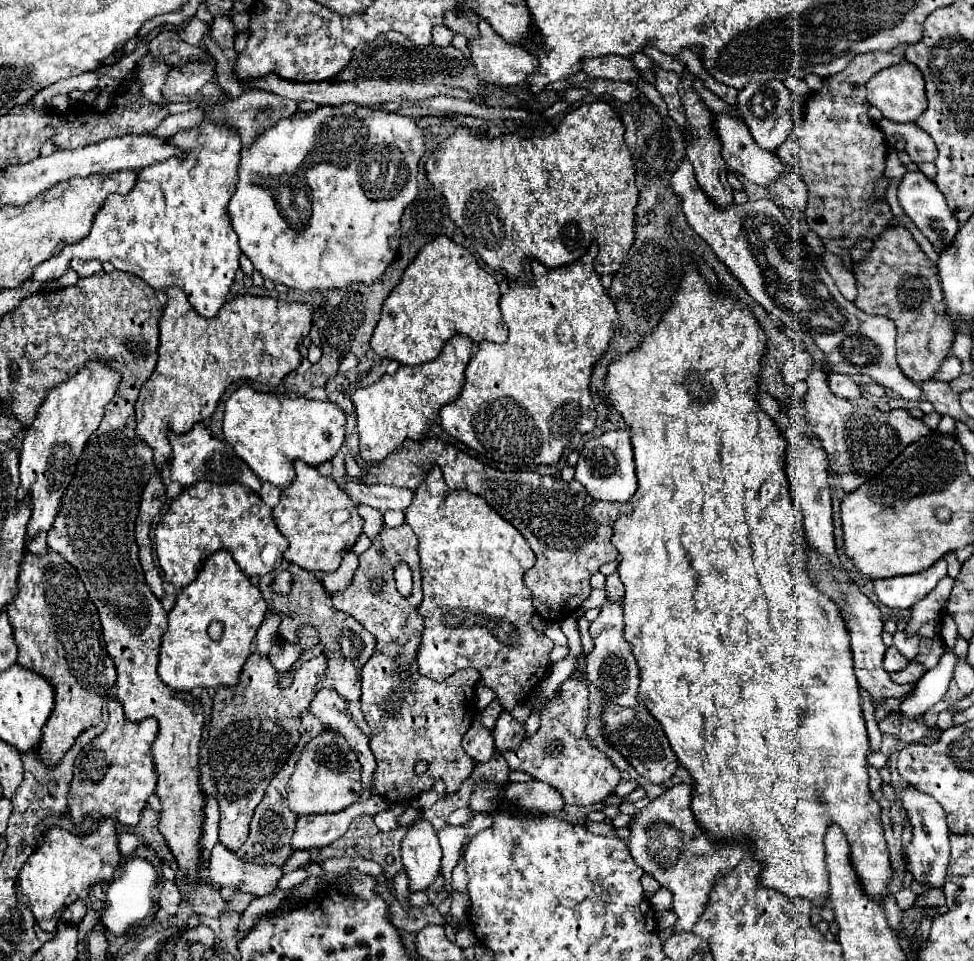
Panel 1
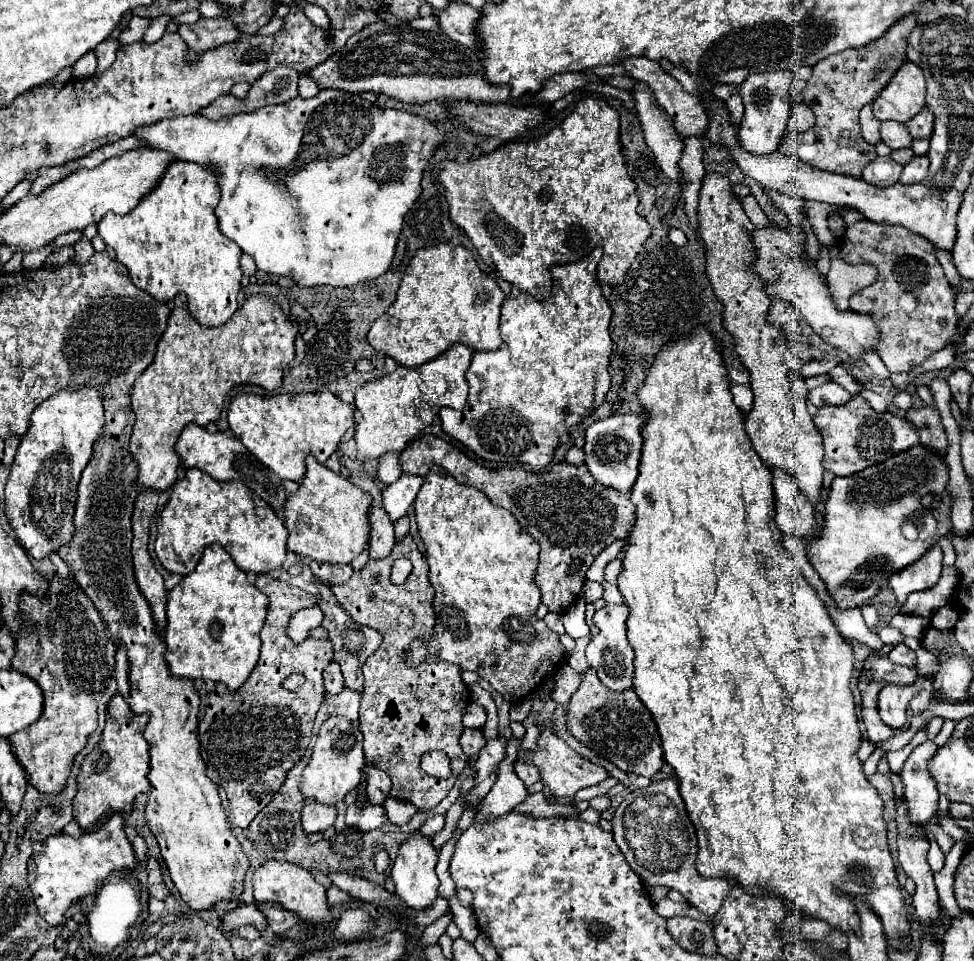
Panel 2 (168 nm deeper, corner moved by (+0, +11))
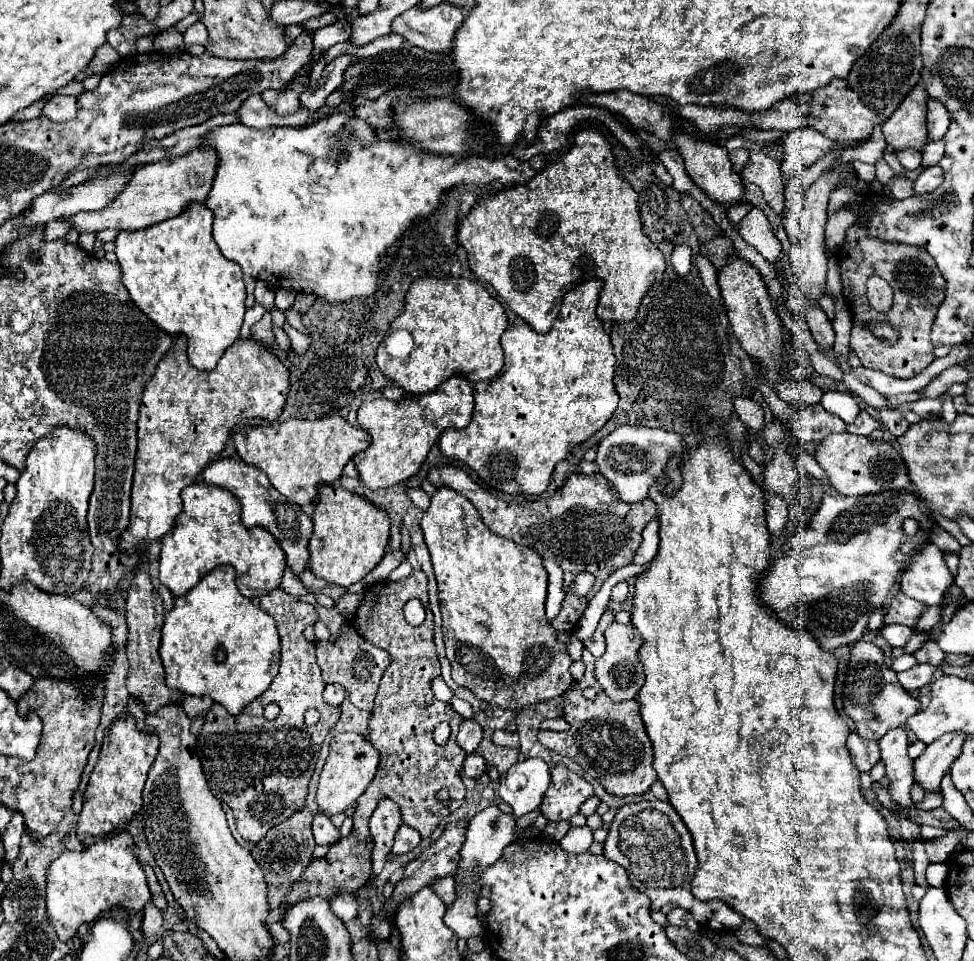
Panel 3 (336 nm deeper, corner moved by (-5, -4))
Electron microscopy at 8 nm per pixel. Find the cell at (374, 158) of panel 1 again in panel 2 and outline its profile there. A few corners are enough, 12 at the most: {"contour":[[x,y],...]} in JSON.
{"contour":[[341,90],[133,132],[259,270],[389,268],[439,130]]}

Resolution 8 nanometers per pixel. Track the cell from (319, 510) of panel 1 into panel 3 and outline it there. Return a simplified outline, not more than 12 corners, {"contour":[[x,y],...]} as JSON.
{"contour":[[320,487],[310,571],[362,581],[384,557],[390,517],[358,493]]}

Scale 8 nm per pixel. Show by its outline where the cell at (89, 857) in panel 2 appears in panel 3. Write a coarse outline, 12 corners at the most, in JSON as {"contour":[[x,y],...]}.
{"contour":[[130,833],[64,851],[46,907],[60,941],[150,901]]}

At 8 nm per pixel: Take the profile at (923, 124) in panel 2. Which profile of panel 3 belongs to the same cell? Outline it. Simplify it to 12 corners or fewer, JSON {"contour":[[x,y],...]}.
{"contour":[[928,97],[928,139],[942,139],[950,125],[948,109]]}

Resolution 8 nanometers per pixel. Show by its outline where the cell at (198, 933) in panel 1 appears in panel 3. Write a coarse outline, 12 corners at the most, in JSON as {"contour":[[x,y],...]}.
{"contour":[[270,923],[268,929],[276,943],[288,943],[290,935],[282,923]]}

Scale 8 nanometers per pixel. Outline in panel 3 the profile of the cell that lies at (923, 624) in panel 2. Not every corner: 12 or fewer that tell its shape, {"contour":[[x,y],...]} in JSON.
{"contour":[[924,643],[914,653],[918,663],[938,667],[946,653],[936,643]]}

